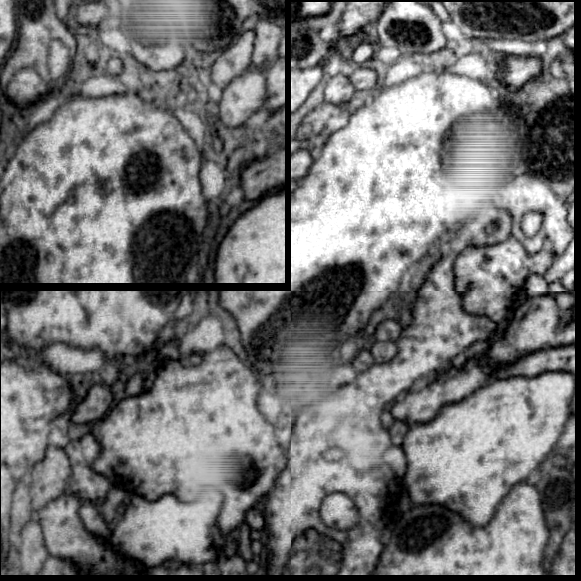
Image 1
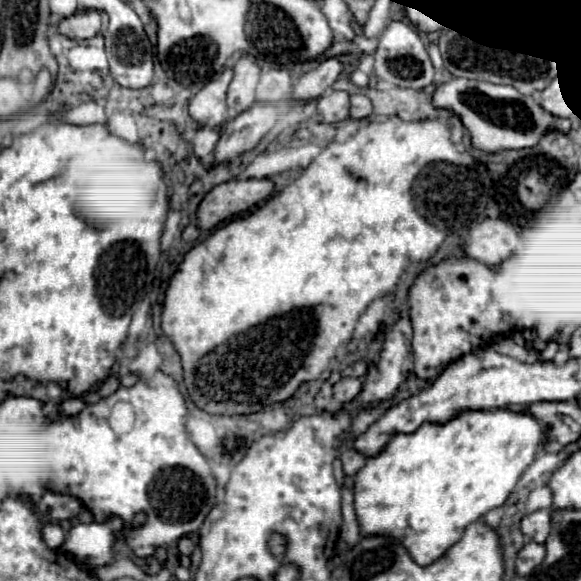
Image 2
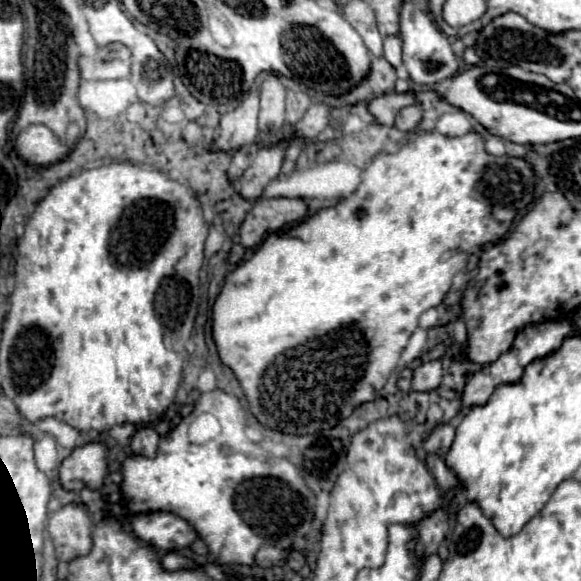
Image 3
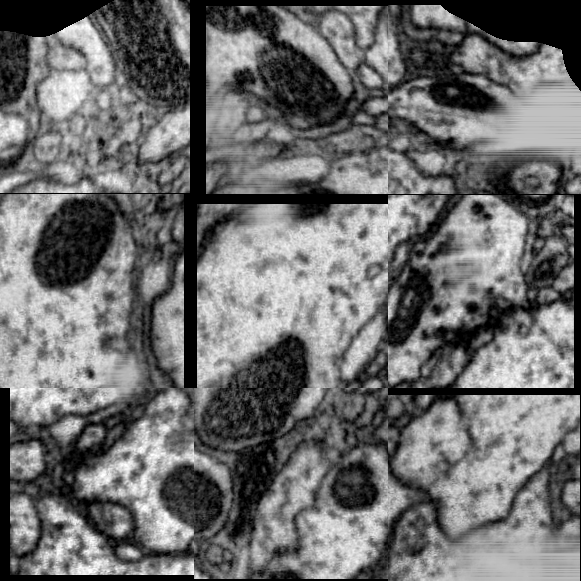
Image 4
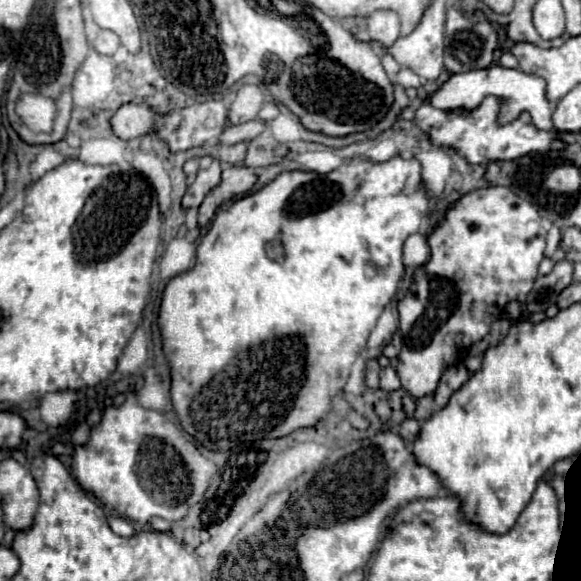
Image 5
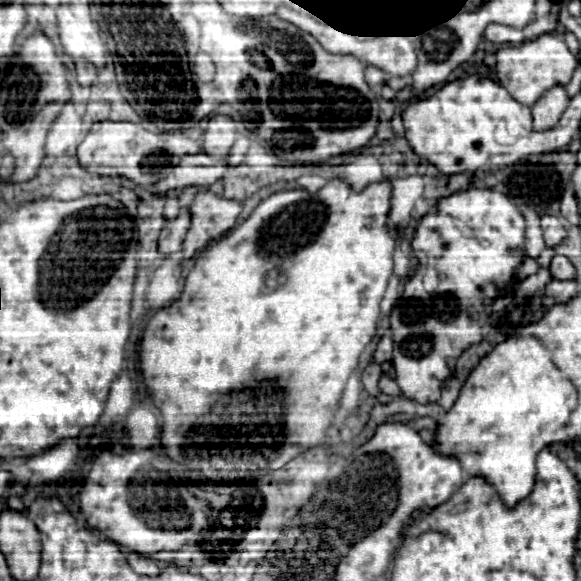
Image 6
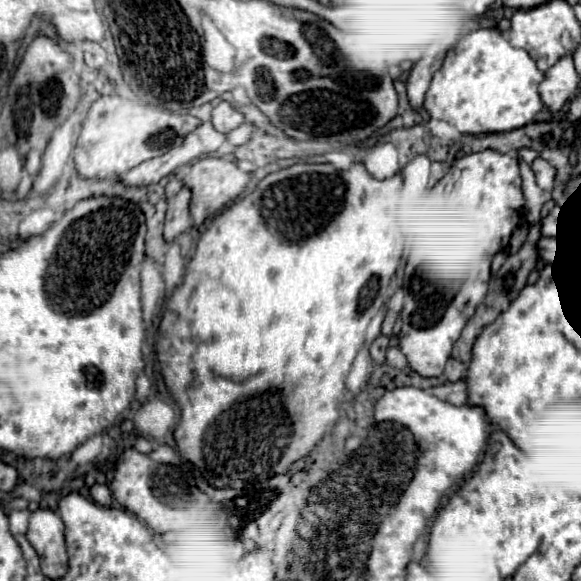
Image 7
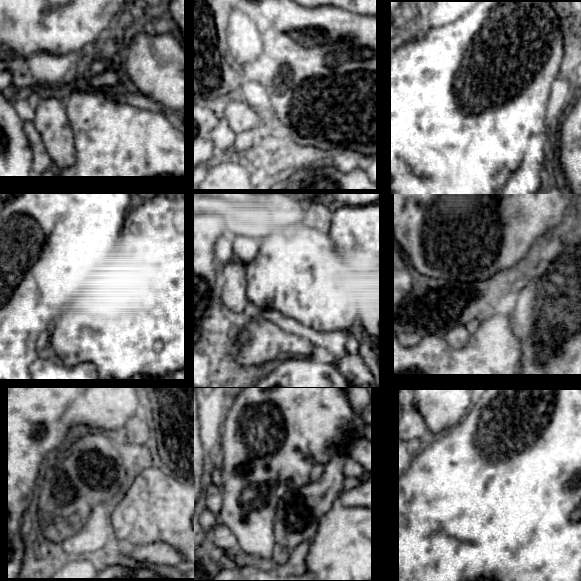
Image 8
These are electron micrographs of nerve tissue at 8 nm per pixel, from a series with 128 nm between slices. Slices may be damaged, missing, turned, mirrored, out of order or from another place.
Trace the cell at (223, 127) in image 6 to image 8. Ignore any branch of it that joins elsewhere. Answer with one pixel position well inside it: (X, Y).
(241, 116)

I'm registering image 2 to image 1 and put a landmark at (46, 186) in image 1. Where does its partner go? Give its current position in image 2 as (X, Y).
(16, 194)

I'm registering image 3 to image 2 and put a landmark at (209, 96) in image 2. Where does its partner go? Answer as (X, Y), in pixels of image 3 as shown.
(245, 107)

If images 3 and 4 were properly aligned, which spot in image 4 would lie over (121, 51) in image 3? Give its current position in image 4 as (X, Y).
(78, 37)

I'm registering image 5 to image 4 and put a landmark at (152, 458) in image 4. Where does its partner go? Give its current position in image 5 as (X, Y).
(137, 434)

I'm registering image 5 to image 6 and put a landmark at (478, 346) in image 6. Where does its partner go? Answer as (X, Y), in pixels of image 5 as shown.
(480, 345)

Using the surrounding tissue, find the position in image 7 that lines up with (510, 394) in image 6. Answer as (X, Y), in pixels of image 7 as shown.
(514, 361)

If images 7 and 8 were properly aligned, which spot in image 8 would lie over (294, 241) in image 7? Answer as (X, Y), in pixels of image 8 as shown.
(518, 440)

